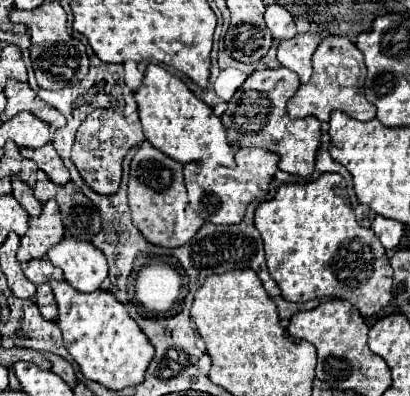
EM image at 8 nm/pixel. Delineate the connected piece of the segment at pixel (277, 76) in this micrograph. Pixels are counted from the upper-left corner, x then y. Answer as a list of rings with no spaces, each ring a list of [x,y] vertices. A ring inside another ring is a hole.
[[[263,68],[255,70],[245,84],[229,100],[225,114],[221,116],[227,128],[231,146],[257,146],[281,156],[281,170],[295,176],[311,176],[315,170],[315,152],[321,140],[321,122],[315,116],[291,118],[287,114],[287,102],[301,86],[297,74],[287,68]]]

